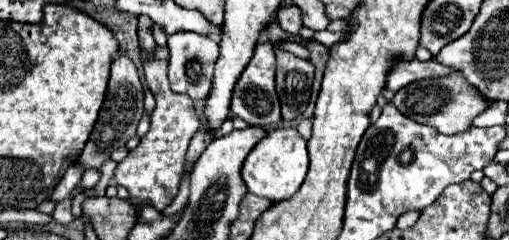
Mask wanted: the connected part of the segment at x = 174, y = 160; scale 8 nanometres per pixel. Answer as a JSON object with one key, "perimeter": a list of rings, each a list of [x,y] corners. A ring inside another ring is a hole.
{"perimeter":[[[155,46],[153,54],[141,54],[147,86],[153,92],[157,106],[151,114],[151,128],[141,138],[139,146],[129,152],[129,156],[117,164],[115,168],[115,180],[119,186],[127,188],[131,202],[135,204],[149,204],[157,208],[159,212],[165,210],[173,198],[179,192],[181,174],[185,166],[185,152],[193,138],[193,134],[199,130],[201,122],[197,118],[197,112],[193,108],[193,100],[185,98],[181,94],[175,94],[169,88],[167,82],[167,64],[169,64],[169,50],[167,46]]]}

